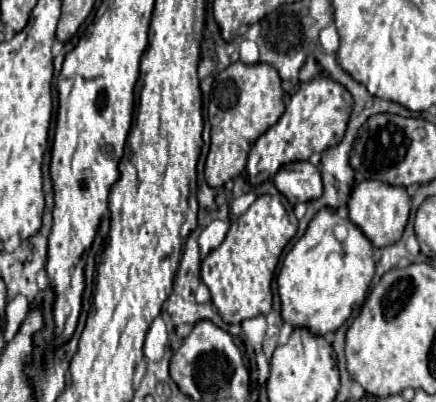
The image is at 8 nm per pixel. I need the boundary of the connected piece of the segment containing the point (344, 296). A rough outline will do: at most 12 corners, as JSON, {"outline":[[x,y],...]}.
{"outline":[[318,210],[278,274],[282,318],[320,336],[364,302],[368,236]]}

